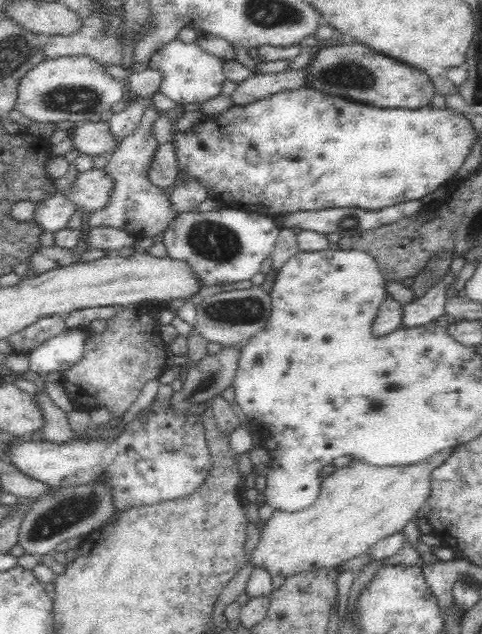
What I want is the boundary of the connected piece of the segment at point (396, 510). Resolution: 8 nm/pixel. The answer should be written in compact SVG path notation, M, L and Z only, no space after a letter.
M450 449L450 451L442 451L442 453L436 453L436 455L430 455L430 459L426 458L422 463L416 463L416 465L396 465L396 467L372 467L372 465L368 465L367 463L362 463L359 459L353 459L351 465L346 467L340 467L335 470L332 474L323 477L321 479L321 486L319 487L318 495L314 500L312 505L309 505L306 509L301 509L300 511L280 511L275 509L272 516L265 521L265 525L263 526L262 531L259 533L259 542L251 551L248 559L250 563L252 563L253 567L263 567L266 571L269 571L270 575L283 575L285 578L290 577L290 575L296 575L296 573L302 573L302 571L316 571L316 569L322 569L322 567L332 567L337 568L342 561L350 560L352 558L357 558L359 555L366 554L366 551L374 545L374 543L378 543L380 539L384 539L384 537L388 537L388 535L392 535L396 532L402 532L403 527L412 519L416 518L418 510L422 507L422 504L426 501L427 495L431 489L430 480L431 480L431 471L434 467L438 467L438 465L442 465L442 461L452 453L454 449Z

